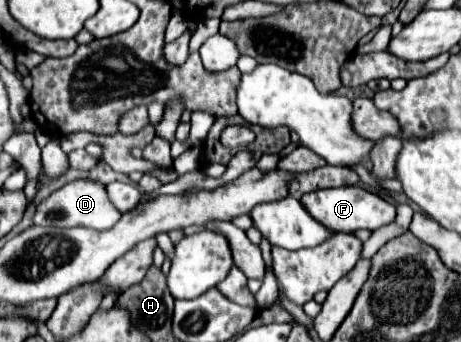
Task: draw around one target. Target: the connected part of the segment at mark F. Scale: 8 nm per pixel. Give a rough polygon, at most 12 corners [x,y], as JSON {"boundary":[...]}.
{"boundary":[[359,186],[315,190],[301,204],[333,232],[391,224],[391,202]]}

